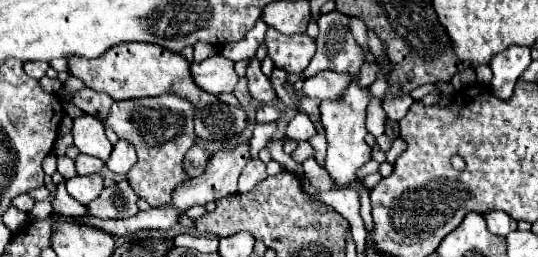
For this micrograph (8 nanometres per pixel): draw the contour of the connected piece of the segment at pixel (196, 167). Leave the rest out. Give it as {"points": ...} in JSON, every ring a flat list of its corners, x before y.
{"points":[[192,146,192,148,186,152,186,156,184,156,184,172,186,172,190,178,194,178,194,176,198,176,198,174,204,172,208,160,210,160,210,158,206,156,206,152,204,152,200,146]]}

